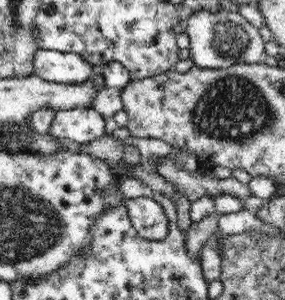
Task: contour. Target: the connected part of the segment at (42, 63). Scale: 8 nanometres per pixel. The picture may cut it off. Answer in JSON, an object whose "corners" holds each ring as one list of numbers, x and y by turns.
{"corners":[[42,49,35,54,33,64,33,74,53,83,80,84,93,75,93,66,76,53]]}

